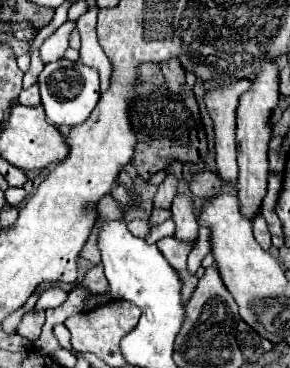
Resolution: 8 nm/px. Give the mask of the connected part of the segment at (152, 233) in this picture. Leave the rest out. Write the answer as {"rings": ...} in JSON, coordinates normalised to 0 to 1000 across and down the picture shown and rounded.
{"rings":[[[576,598],[576,603],[562,603],[562,609],[528,614],[528,620],[514,625],[514,641],[500,647],[500,658],[507,658],[507,663],[534,663],[541,652],[555,652],[555,647],[569,647],[569,641],[597,641],[597,630],[603,630],[603,609],[597,609],[597,598]]]}

